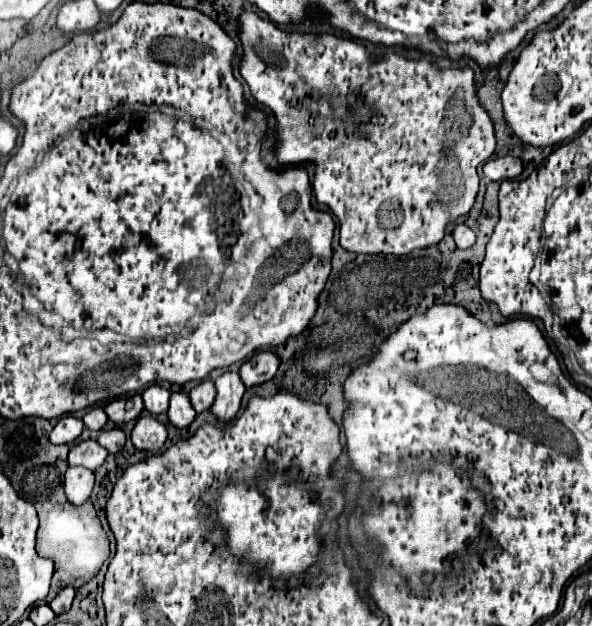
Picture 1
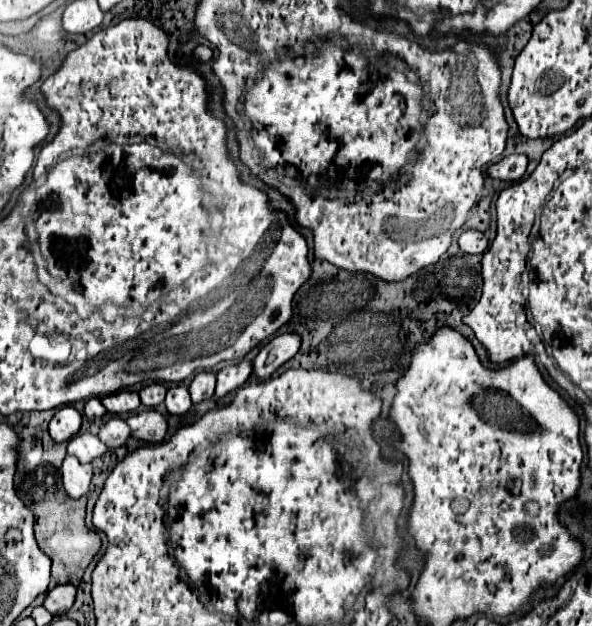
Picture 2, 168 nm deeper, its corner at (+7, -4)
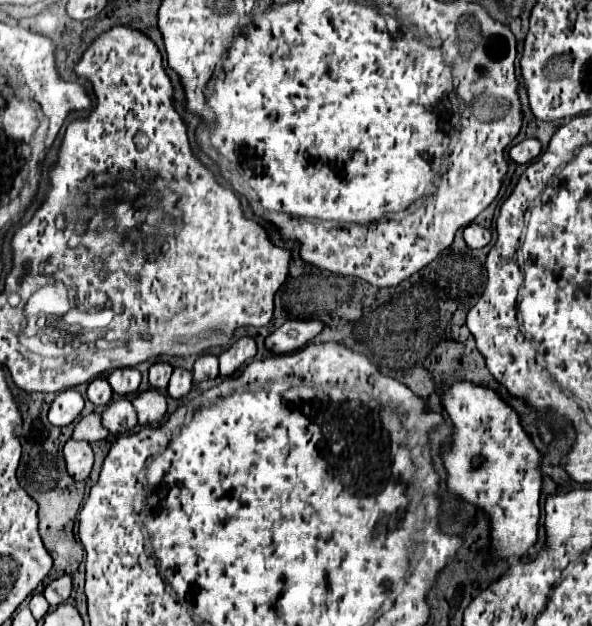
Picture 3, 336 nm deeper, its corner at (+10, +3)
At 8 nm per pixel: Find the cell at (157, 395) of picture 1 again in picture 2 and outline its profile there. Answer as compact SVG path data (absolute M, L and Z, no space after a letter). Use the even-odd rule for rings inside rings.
M149 383L149 385L145 385L145 387L139 391L141 403L143 403L145 407L157 407L157 405L161 405L161 403L165 401L165 393L167 393L167 389L165 389L165 385L161 385L161 383Z

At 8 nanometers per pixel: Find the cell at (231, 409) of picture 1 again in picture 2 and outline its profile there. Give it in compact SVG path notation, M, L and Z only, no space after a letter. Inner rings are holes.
M239 361L239 363L231 363L225 365L217 371L217 389L215 389L215 397L225 397L227 393L239 389L251 375L253 371L253 361Z

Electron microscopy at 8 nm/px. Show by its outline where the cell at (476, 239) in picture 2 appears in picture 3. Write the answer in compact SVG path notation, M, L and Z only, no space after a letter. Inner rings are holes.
M468 224L464 228L464 240L470 248L484 248L490 242L490 232L484 226Z

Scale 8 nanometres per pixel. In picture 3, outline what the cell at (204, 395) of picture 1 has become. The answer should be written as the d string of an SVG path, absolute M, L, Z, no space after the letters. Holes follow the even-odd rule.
M212 354L200 356L200 358L194 362L192 376L194 376L194 384L198 384L198 382L202 382L202 380L212 380L212 378L216 378L216 376L218 376L218 358L212 356Z

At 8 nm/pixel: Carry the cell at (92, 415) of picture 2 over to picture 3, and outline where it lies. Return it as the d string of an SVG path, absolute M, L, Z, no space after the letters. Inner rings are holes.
M96 378L90 382L88 386L88 400L94 406L106 406L112 400L112 392L110 392L110 384L106 378Z

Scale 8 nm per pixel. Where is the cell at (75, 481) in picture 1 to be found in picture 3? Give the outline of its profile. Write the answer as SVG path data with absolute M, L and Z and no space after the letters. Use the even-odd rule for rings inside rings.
M68 440L64 444L64 458L66 458L66 468L68 474L76 480L82 482L90 476L92 464L94 464L94 452L88 442L78 442L78 440Z

